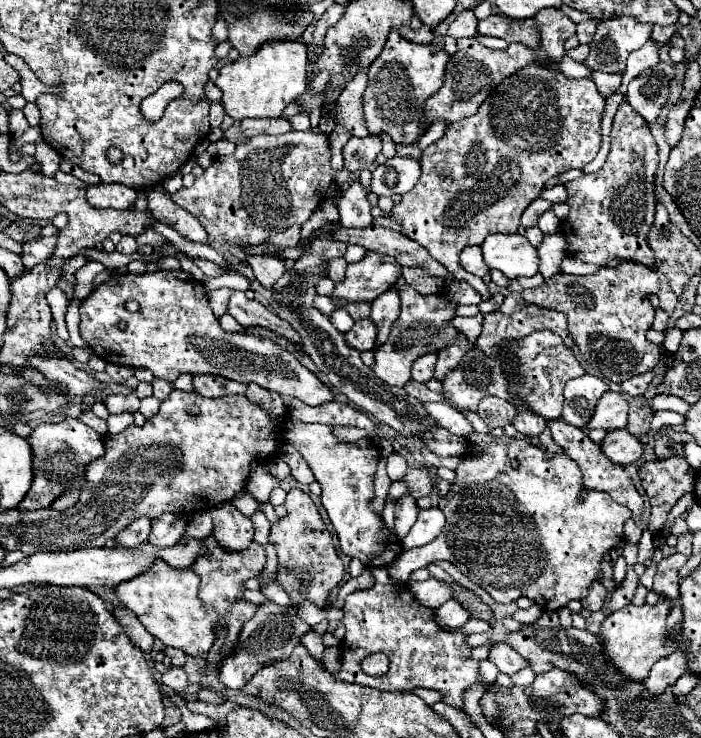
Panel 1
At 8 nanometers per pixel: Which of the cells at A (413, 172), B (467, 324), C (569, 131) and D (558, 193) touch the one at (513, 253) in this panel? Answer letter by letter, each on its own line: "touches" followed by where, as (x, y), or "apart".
A: apart
B: apart
C: touches (498, 233)
D: apart

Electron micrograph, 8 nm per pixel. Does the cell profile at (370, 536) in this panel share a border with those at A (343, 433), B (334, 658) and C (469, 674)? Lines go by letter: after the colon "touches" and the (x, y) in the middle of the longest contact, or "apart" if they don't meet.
A: touches (342, 440)
B: apart
C: touches (379, 567)

